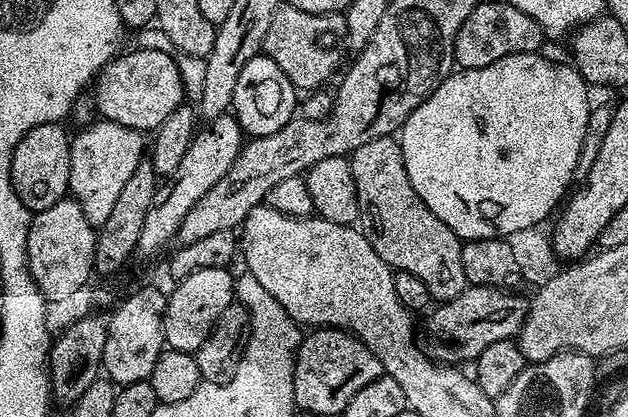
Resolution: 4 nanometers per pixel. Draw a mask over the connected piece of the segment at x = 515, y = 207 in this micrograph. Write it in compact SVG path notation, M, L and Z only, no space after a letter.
M539 52L510 54L493 64L485 64L485 68L456 69L448 74L447 79L403 121L398 131L397 139L403 150L405 170L408 172L409 182L414 191L425 202L425 207L429 208L438 219L443 220L459 239L508 236L523 228L531 228L539 221L550 219L556 213L560 203L564 201L568 193L567 185L575 178L577 160L581 155L581 146L585 140L586 125L589 124L589 116L593 109L593 103L587 99L589 87L574 65L567 63L566 66L563 62L550 62L549 59L542 58L543 56Z

